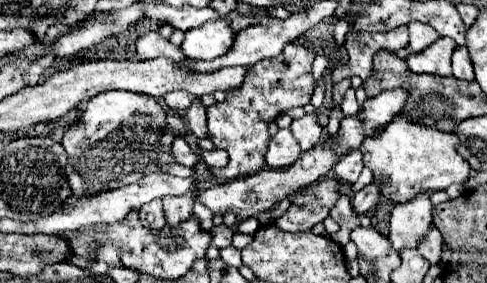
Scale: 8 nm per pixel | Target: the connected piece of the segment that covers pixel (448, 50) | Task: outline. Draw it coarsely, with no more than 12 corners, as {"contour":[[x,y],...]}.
{"contour":[[439,38],[407,66],[417,74],[451,76],[455,42]]}

